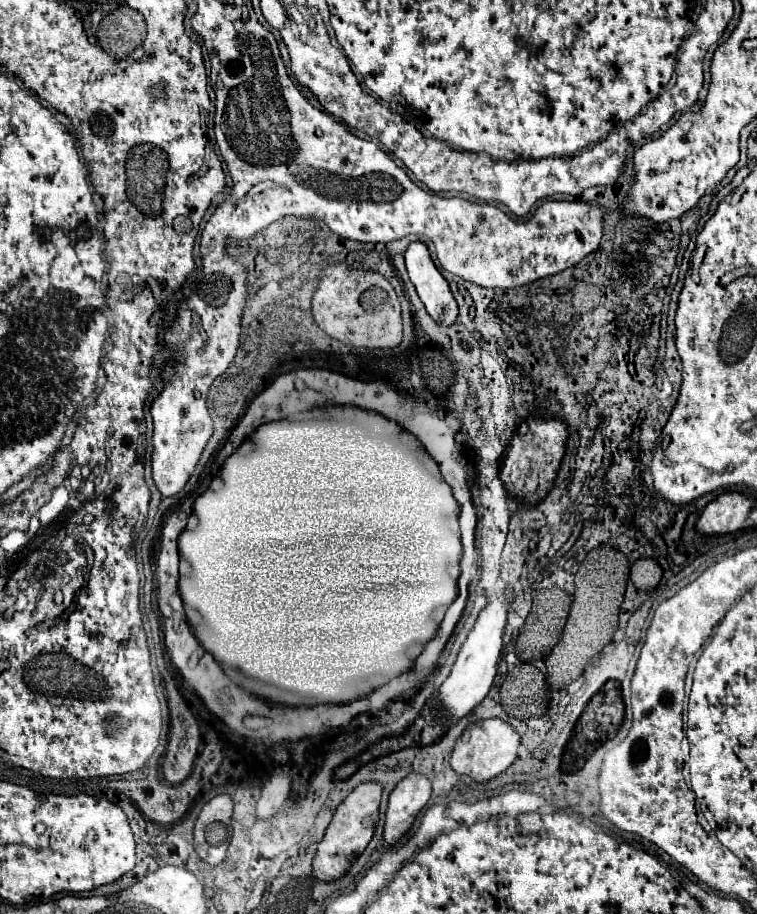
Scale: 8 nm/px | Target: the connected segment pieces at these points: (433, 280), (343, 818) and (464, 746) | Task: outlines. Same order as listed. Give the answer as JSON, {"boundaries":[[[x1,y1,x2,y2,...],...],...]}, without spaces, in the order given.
{"boundaries":[[[413,241,405,251,405,263,409,279,429,315,441,325,453,325,457,319,457,303,449,291,449,283,433,265,427,245]],[[365,781,361,785,357,785,347,799,337,807,331,825,325,831,323,841,319,843,317,855,313,859,313,875,317,879,323,881,331,881,337,879,341,875,347,873,347,869,351,867,351,863,365,851,367,843,371,841,373,833,375,833,375,825,379,821,379,803,381,803,381,785,375,781]],[[483,719,473,725,469,725,463,735,457,739,457,745,451,755,451,767,461,773,469,775,471,779,485,783,499,773,503,773,515,759,517,759,517,749,519,749,521,737,519,733,503,719]]]}

